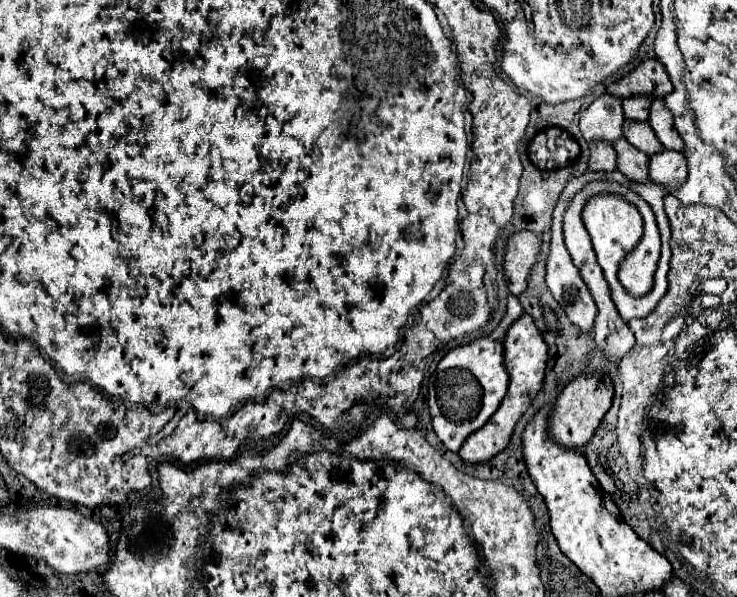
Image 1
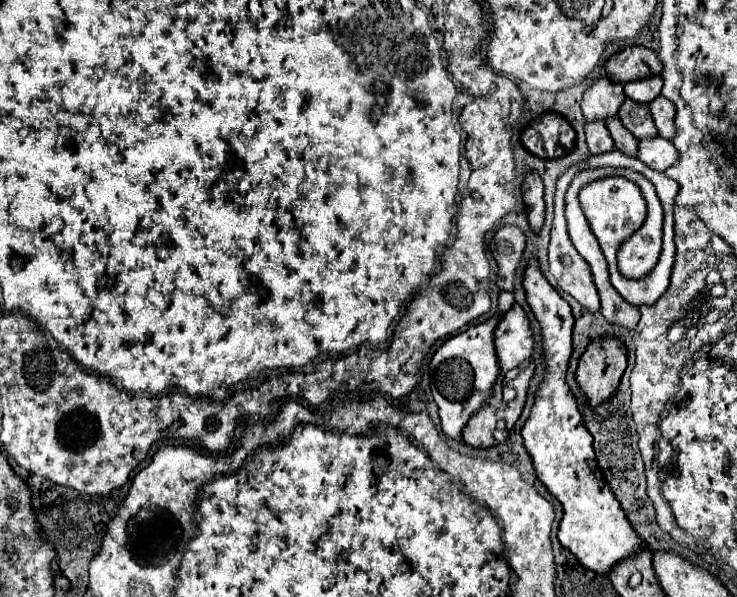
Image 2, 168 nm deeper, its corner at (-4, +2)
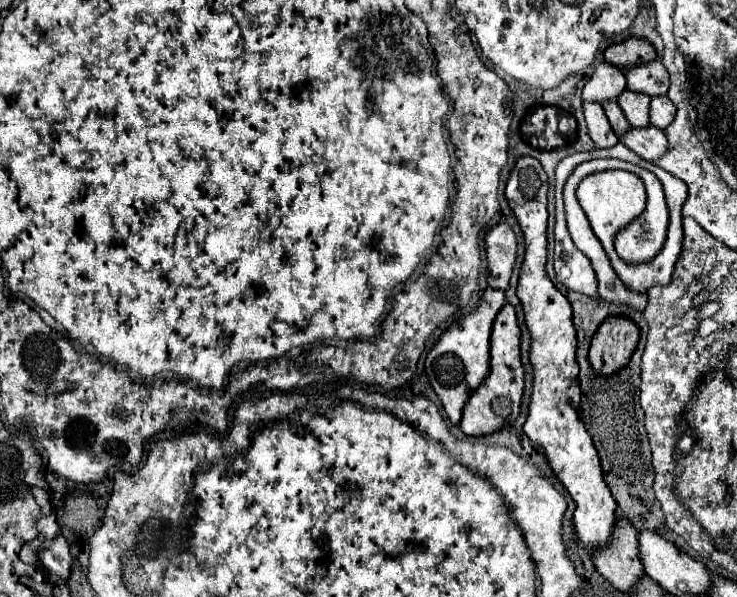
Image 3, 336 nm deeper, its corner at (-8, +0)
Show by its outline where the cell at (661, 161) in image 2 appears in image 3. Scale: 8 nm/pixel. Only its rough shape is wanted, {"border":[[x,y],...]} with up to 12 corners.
{"border":[[630,128],[620,142],[654,162],[668,148],[662,130]]}

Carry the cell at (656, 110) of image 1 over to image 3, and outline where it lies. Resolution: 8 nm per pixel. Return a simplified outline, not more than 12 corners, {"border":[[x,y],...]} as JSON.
{"border":[[668,96],[650,102],[650,124],[664,130],[672,124],[676,106]]}

